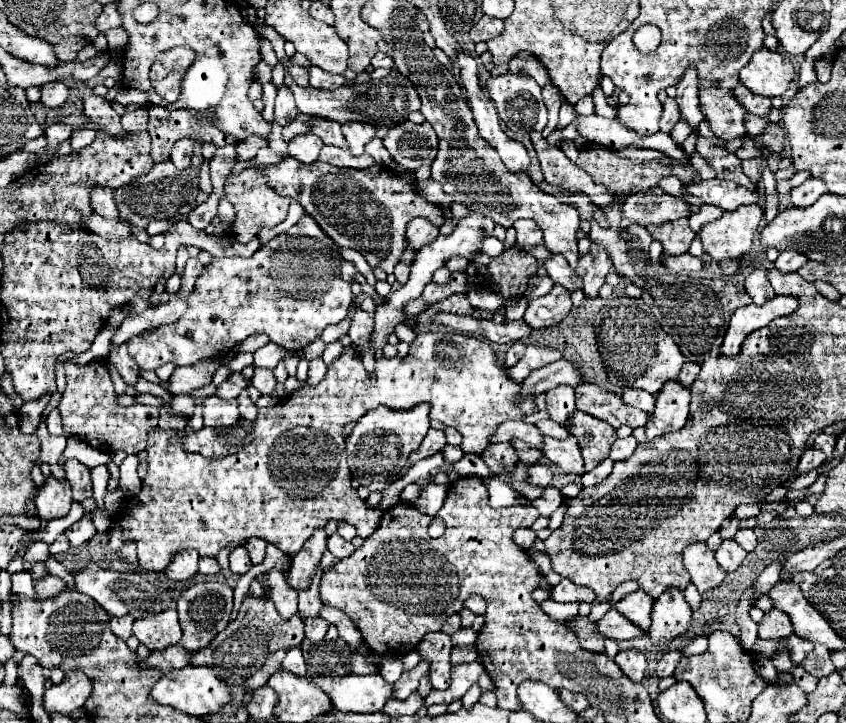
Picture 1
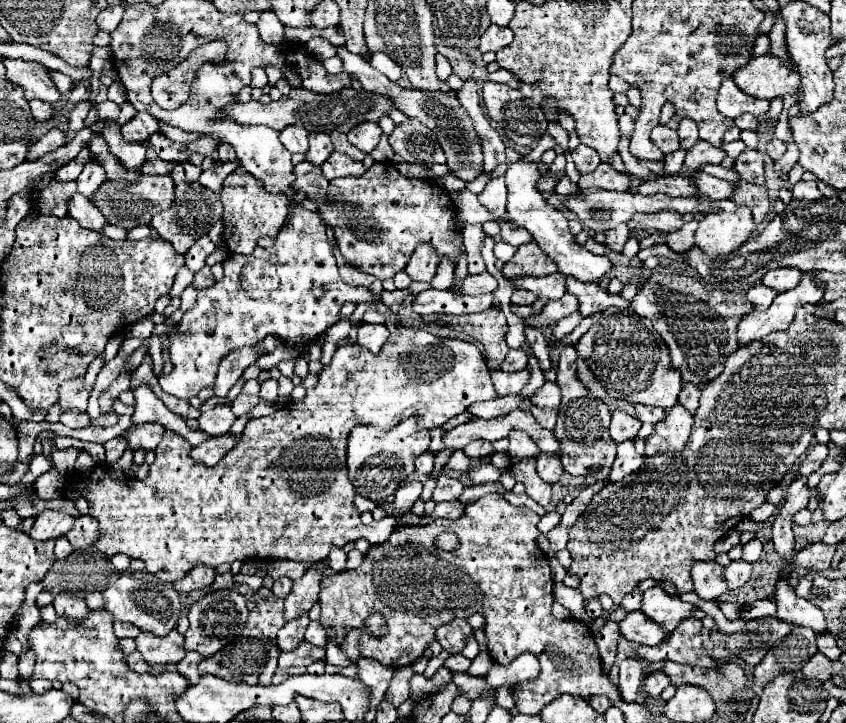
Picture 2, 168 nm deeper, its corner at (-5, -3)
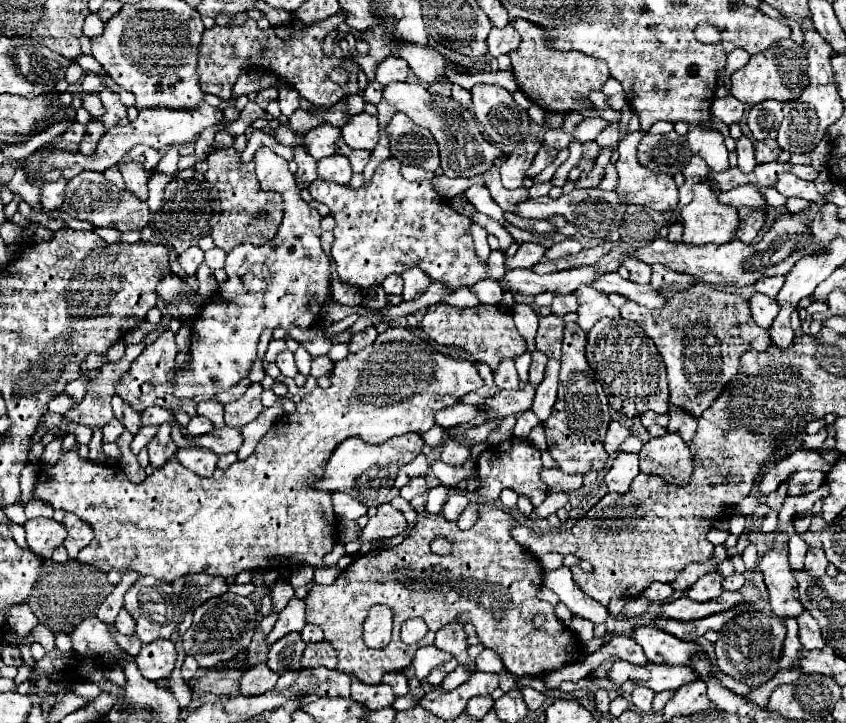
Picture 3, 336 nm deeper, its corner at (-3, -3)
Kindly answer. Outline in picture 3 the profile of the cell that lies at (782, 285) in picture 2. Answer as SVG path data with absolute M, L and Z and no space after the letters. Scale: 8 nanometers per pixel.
M773 276L773 278L759 280L759 282L757 282L757 286L755 286L755 290L757 290L757 292L761 292L761 294L765 294L765 296L769 296L769 298L775 298L775 296L777 296L777 292L781 290L783 280L785 280L783 276Z

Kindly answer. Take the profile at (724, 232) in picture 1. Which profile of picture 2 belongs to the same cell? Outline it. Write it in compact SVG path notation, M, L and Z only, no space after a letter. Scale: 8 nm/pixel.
M700 193L699 198L721 208L721 212L705 214L695 232L695 244L707 256L727 256L753 236L755 220L747 206L737 206L731 200L712 201Z

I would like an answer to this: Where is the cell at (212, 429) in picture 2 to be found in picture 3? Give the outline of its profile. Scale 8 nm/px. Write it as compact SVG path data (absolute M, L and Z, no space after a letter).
M193 416L191 422L187 424L187 428L183 430L185 436L201 436L205 432L211 432L213 430L213 424L205 418L205 416Z

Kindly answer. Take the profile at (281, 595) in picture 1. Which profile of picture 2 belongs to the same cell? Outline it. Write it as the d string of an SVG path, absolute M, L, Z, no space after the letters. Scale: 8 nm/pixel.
M307 614L297 616L295 620L289 620L289 622L277 632L277 644L279 644L279 650L281 650L281 652L287 652L287 650L297 648L297 644L303 640L303 634L305 634L307 624L309 624Z

